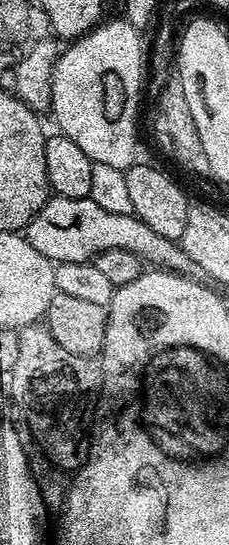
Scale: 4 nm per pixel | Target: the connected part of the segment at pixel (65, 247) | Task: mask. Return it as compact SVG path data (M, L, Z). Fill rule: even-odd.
M47 198L44 208L32 216L24 231L24 237L40 256L55 264L62 262L89 262L108 248L122 248L145 260L151 267L175 272L190 272L195 269L188 252L182 250L175 239L152 232L133 214L117 214L100 208L91 198Z

